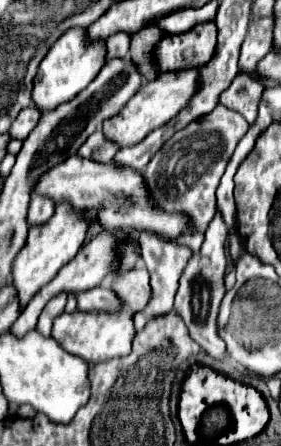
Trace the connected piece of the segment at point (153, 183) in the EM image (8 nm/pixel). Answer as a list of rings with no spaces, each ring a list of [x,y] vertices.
[[[217,106],[211,114],[205,114],[205,124],[201,126],[201,130],[197,126],[197,120],[177,130],[147,164],[143,180],[155,208],[167,214],[183,214],[193,226],[191,232],[177,236],[175,244],[187,246],[187,240],[203,240],[209,222],[217,214],[215,190],[237,142],[247,132],[247,128],[249,124],[237,112],[227,110],[225,106]]]

